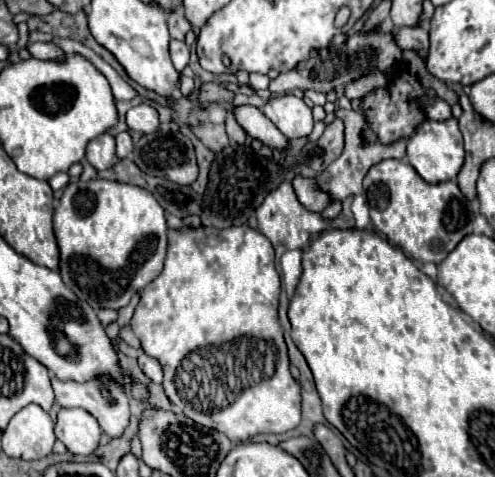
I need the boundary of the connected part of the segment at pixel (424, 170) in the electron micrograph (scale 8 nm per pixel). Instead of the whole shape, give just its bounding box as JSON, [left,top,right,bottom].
[407,118,465,184]

